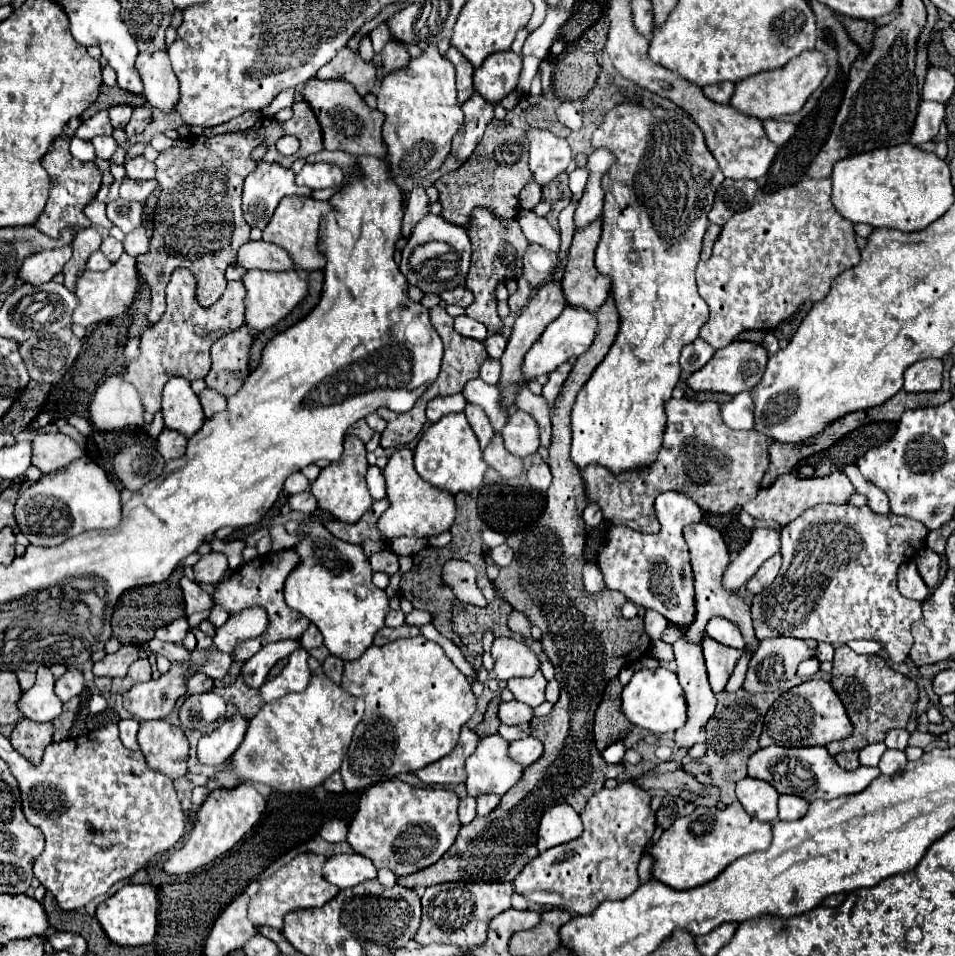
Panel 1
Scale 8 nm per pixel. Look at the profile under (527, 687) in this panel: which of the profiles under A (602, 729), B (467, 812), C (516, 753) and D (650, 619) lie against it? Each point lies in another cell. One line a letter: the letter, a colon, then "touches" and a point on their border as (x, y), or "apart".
A: apart
B: apart
C: apart
D: apart

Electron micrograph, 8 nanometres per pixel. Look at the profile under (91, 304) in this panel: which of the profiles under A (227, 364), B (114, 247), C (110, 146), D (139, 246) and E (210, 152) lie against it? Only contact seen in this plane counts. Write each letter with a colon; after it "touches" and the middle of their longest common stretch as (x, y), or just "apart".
A: apart
B: touches (118, 258)
C: apart
D: touches (129, 254)
E: touches (136, 267)

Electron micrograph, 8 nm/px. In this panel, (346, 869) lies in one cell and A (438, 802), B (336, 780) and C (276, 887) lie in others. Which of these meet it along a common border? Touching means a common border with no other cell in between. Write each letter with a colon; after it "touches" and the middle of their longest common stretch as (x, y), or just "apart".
A: touches (367, 858)
B: apart
C: touches (325, 877)

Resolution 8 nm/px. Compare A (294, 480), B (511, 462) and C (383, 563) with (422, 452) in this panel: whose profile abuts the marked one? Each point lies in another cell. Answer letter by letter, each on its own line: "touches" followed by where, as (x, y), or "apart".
A: apart
B: touches (483, 458)
C: apart

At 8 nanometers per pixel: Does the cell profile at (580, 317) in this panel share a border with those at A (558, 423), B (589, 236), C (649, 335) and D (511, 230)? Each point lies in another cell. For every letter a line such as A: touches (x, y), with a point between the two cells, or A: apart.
A: touches (594, 338)
B: touches (580, 306)
C: apart
D: apart

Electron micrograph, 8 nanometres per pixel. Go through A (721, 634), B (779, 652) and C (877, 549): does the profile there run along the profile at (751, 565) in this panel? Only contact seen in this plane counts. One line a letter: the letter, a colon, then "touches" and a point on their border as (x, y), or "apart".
A: apart
B: apart
C: touches (780, 542)

